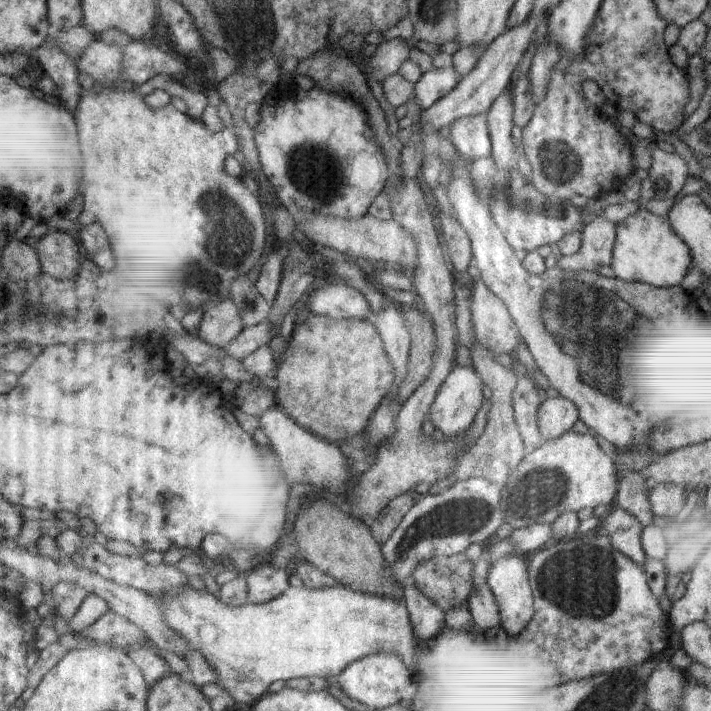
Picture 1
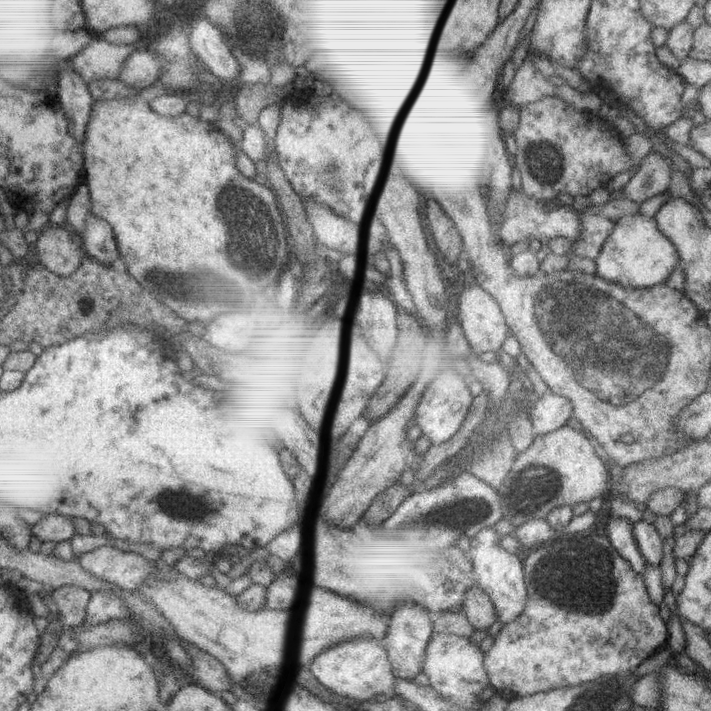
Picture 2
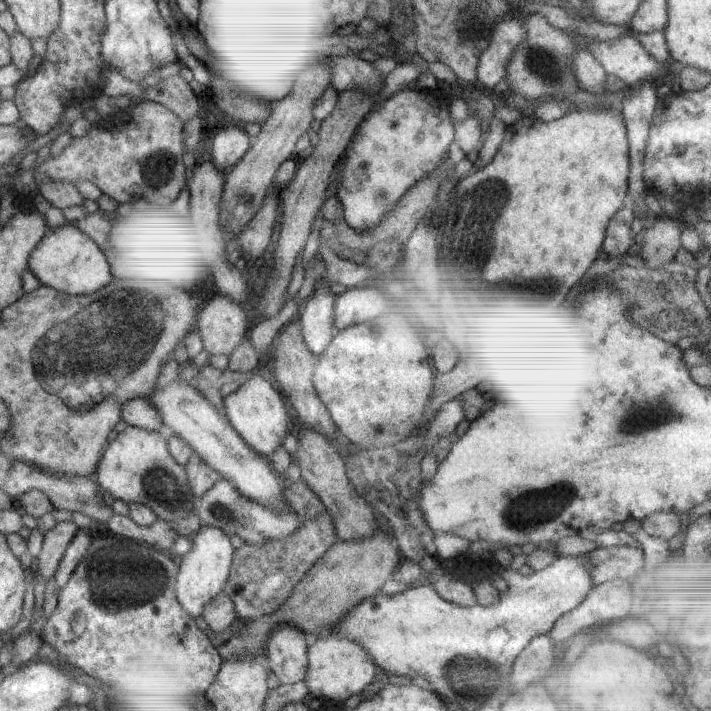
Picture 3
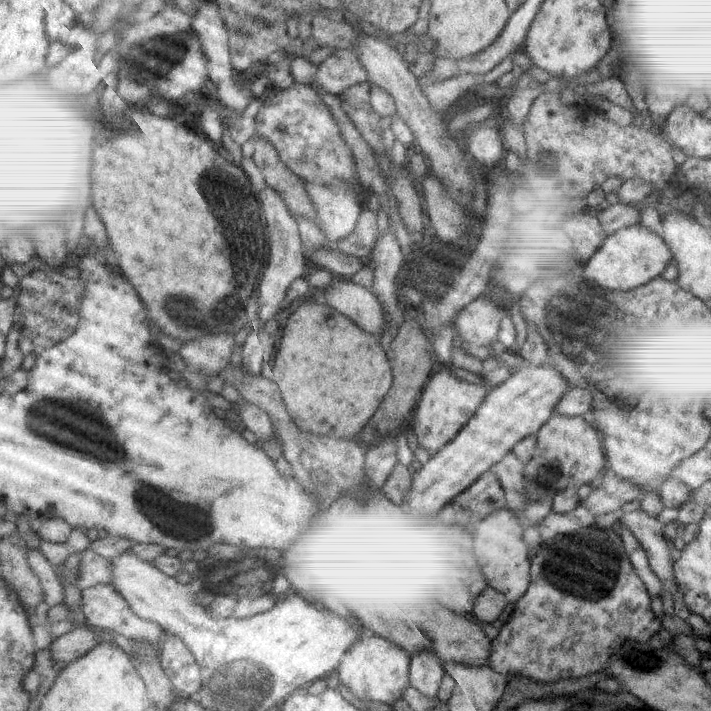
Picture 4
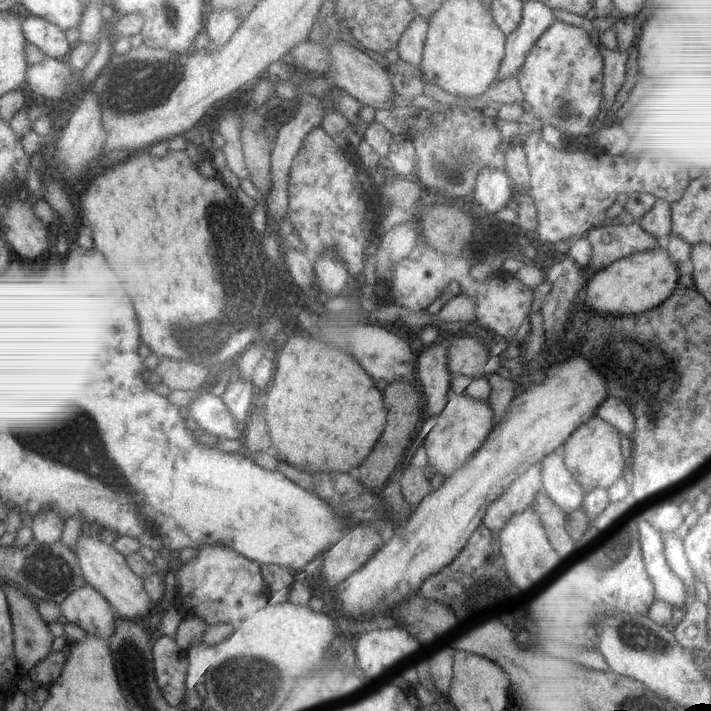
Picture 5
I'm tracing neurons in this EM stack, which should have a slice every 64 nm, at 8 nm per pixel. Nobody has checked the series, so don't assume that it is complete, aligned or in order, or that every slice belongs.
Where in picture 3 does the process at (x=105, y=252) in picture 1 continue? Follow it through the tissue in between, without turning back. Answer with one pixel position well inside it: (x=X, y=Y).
(x=618, y=237)

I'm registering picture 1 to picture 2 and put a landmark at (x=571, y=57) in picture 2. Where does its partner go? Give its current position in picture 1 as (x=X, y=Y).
(x=584, y=60)

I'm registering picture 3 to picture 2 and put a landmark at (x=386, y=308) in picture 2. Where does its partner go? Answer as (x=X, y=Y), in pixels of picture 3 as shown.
(x=311, y=311)

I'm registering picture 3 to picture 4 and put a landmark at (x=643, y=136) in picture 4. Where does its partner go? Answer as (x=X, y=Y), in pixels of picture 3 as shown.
(x=62, y=145)

